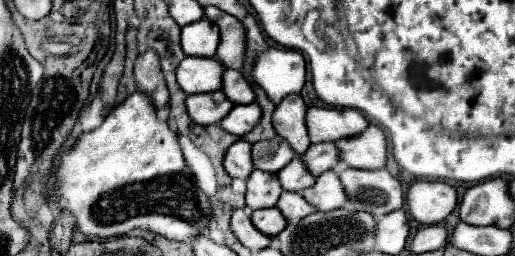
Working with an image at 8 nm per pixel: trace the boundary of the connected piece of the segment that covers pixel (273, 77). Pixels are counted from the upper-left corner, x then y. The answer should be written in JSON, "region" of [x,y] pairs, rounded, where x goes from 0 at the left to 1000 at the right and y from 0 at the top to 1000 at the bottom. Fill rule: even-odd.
{"region":[[[522,180],[491,250],[491,313],[518,359],[530,406],[542,406],[557,367],[584,359],[592,328],[592,227],[577,195]]]}

